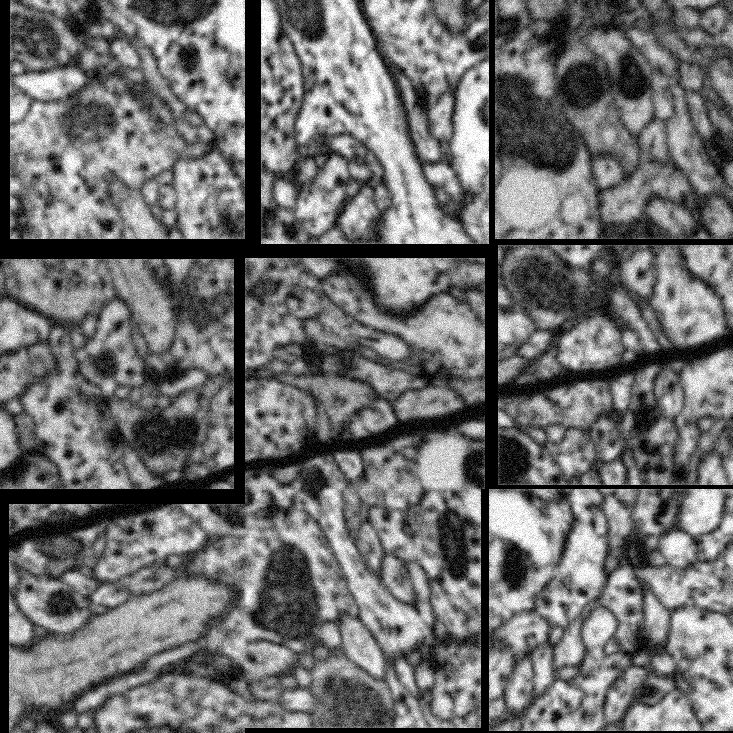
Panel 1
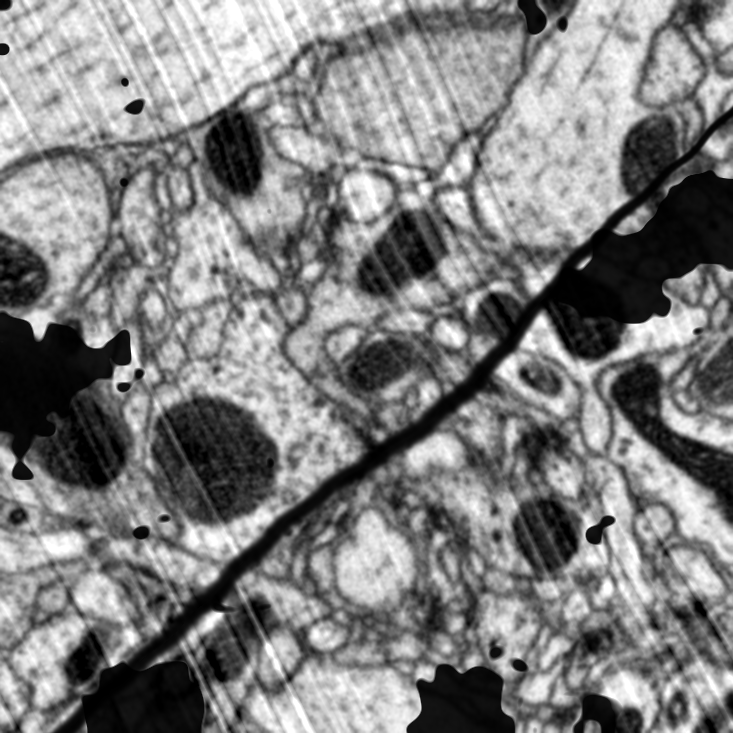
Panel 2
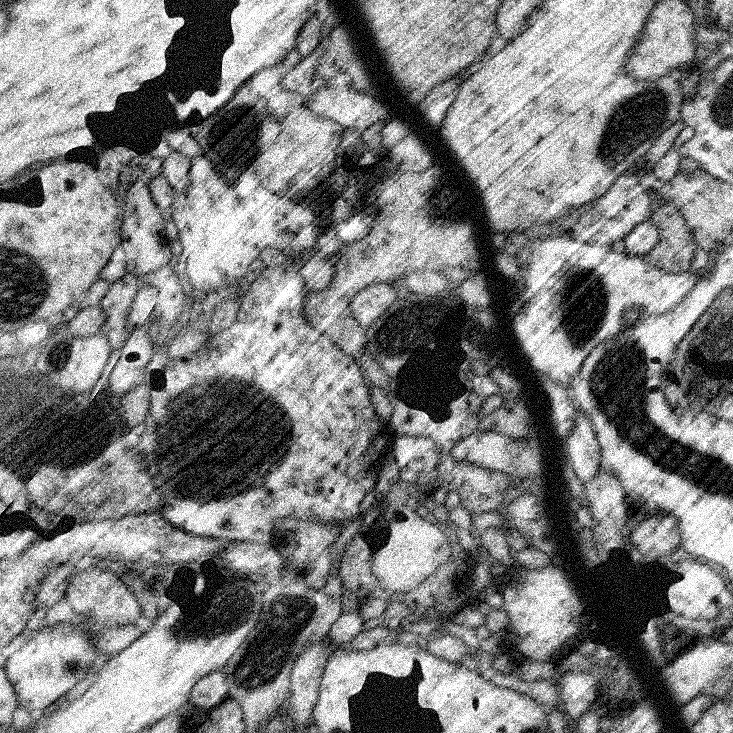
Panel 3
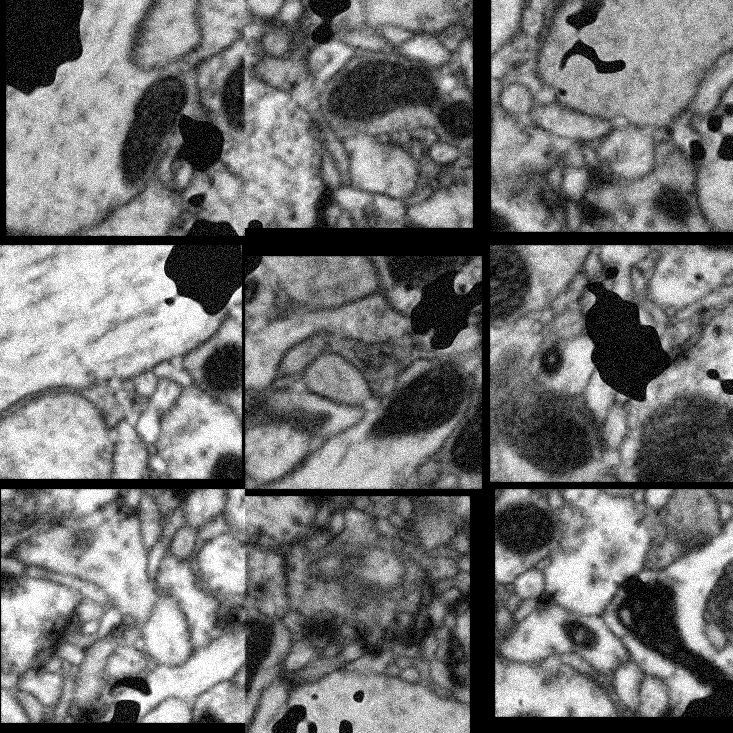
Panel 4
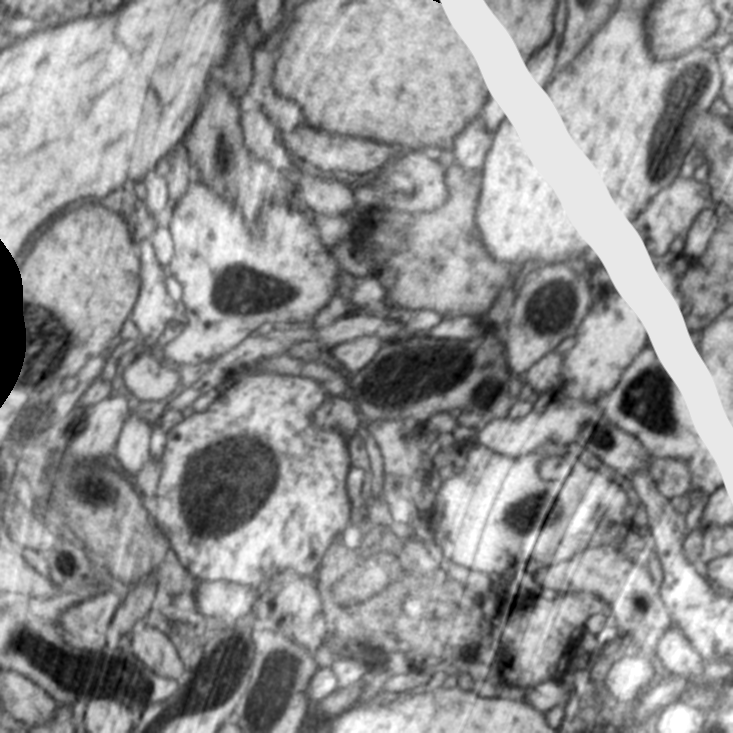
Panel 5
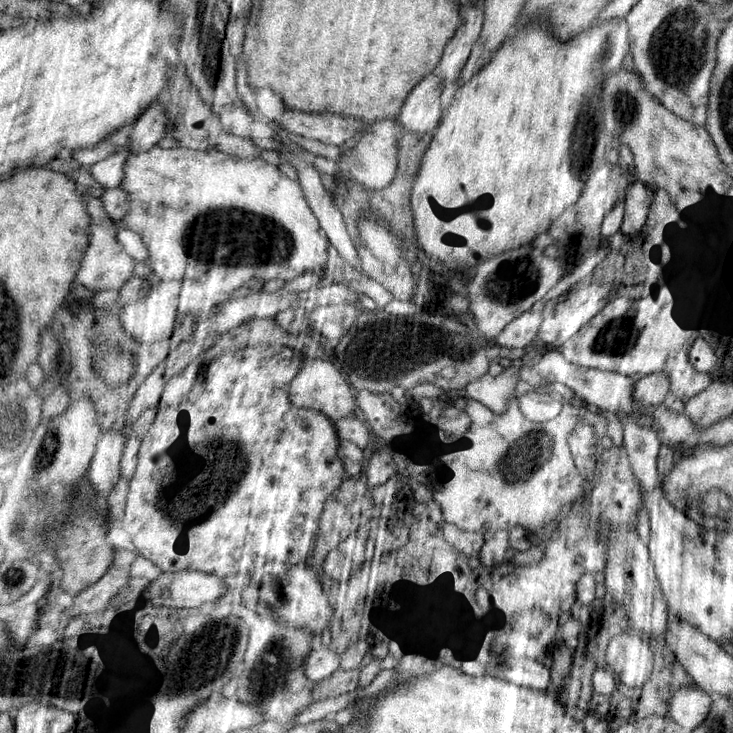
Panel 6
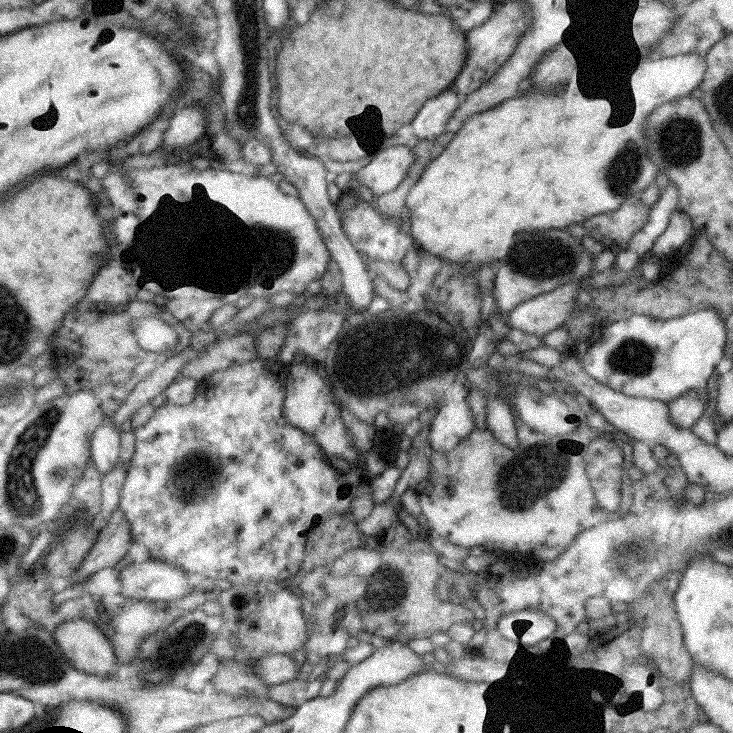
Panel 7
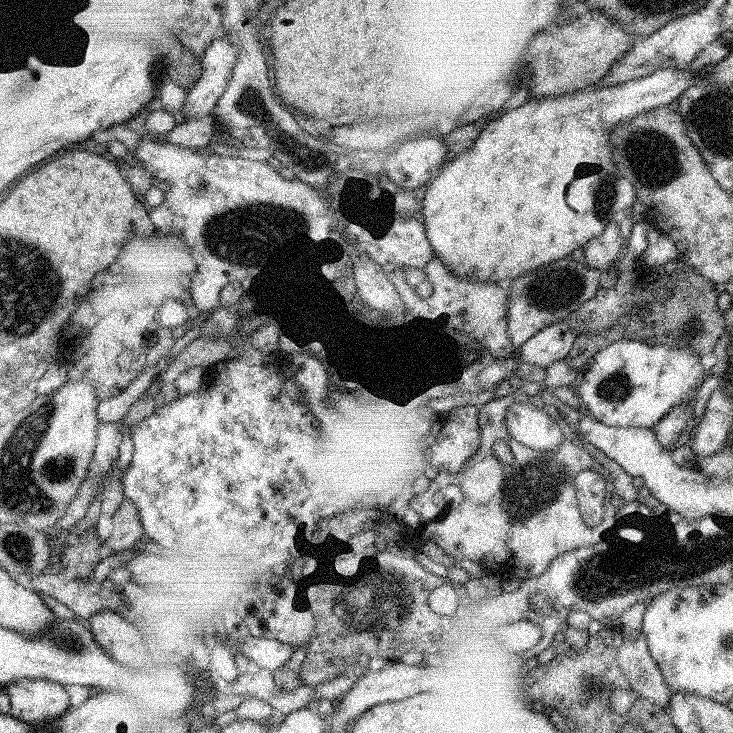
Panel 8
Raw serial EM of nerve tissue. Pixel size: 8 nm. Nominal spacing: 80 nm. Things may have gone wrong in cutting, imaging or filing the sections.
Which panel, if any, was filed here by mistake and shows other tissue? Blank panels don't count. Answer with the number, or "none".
1

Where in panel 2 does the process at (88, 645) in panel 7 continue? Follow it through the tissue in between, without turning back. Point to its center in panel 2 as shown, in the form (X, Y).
(100, 594)

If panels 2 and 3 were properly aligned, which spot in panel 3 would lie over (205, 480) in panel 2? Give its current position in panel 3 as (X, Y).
(215, 454)

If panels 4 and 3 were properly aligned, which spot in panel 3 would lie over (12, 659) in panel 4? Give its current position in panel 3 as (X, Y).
(531, 653)

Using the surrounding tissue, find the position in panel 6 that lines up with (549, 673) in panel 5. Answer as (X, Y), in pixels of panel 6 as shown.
(543, 651)

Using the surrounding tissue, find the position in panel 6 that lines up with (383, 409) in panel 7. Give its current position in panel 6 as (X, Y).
(396, 388)

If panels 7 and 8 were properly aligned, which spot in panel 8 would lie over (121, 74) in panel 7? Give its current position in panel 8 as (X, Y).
(129, 65)

